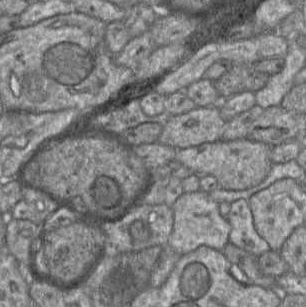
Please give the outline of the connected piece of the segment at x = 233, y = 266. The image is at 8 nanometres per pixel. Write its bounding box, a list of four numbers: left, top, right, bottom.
[222,243,277,288]

